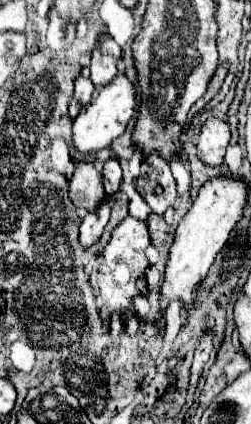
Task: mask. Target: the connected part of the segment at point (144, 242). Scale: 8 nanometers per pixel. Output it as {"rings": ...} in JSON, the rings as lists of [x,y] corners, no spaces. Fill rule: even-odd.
{"rings":[[[125,217],[125,221],[115,227],[115,231],[111,235],[111,241],[109,241],[109,245],[103,251],[103,263],[101,263],[99,279],[97,279],[99,307],[101,307],[99,315],[101,315],[103,323],[111,321],[111,315],[119,307],[123,307],[123,301],[127,297],[131,299],[131,293],[133,293],[133,297],[139,295],[137,291],[141,291],[141,289],[137,287],[137,281],[145,279],[145,271],[149,267],[149,261],[145,257],[145,249],[149,247],[149,243],[151,243],[151,239],[149,239],[145,221],[139,221],[139,219],[133,219],[133,217]]]}

